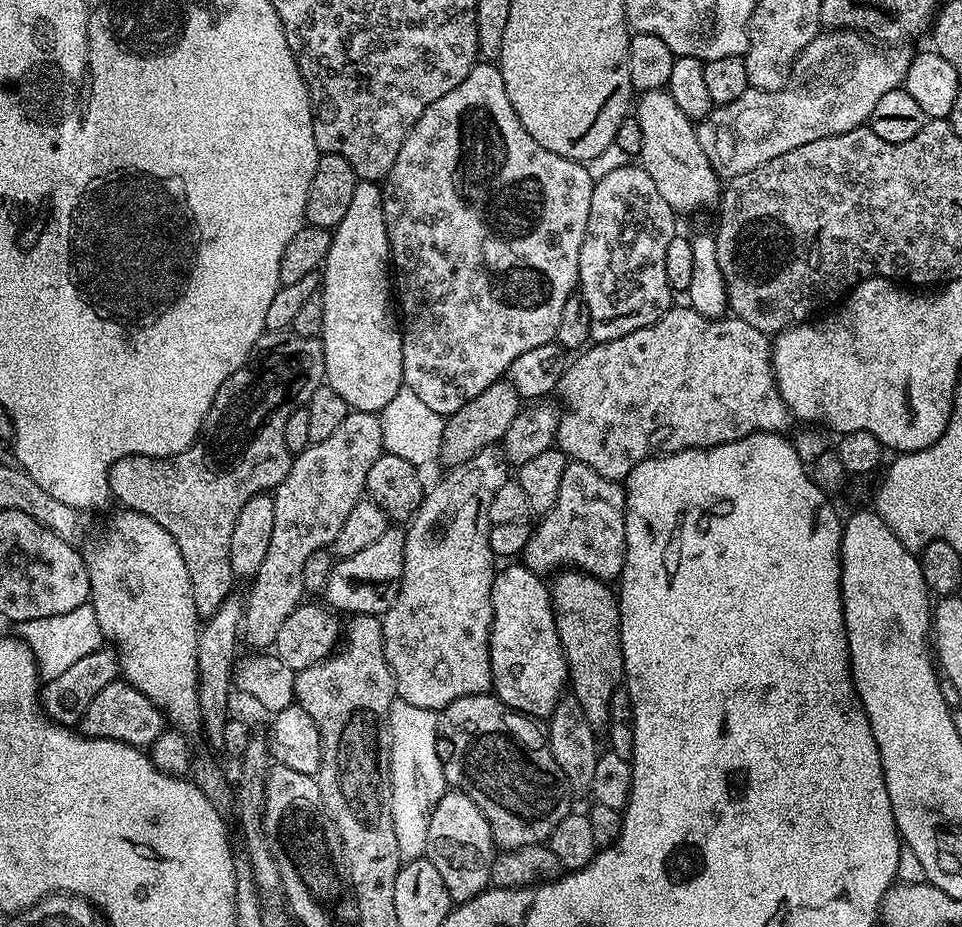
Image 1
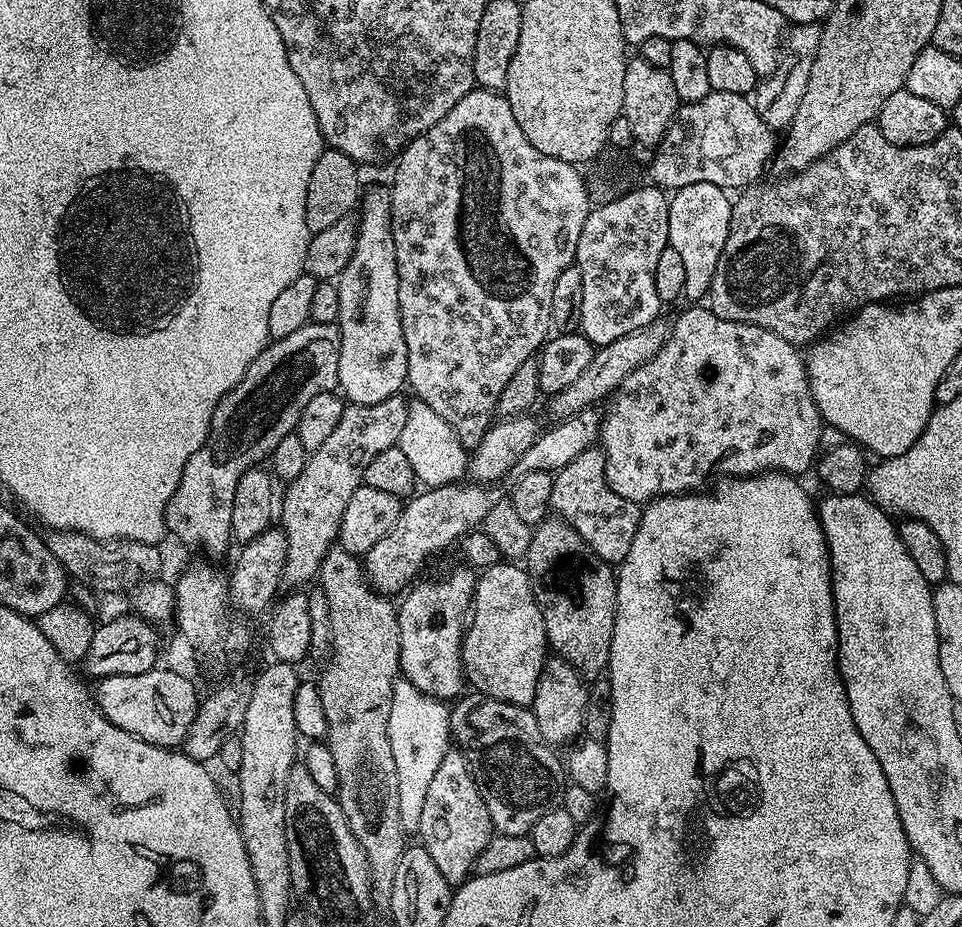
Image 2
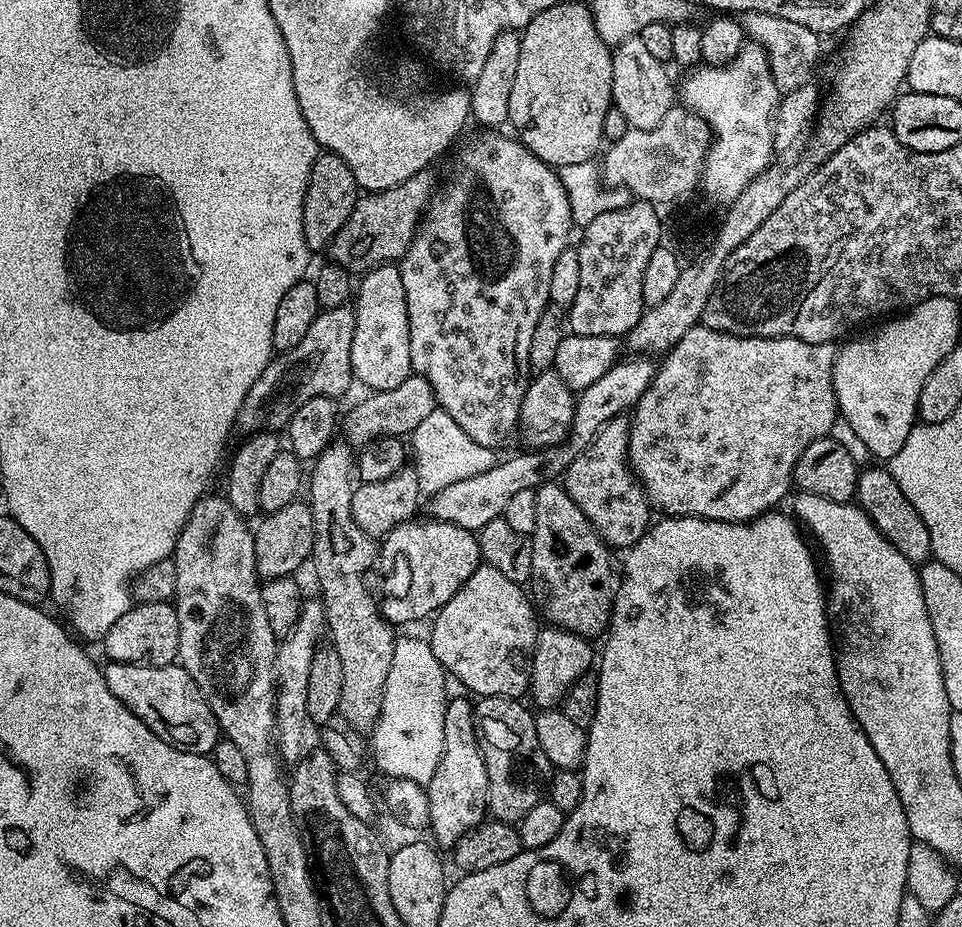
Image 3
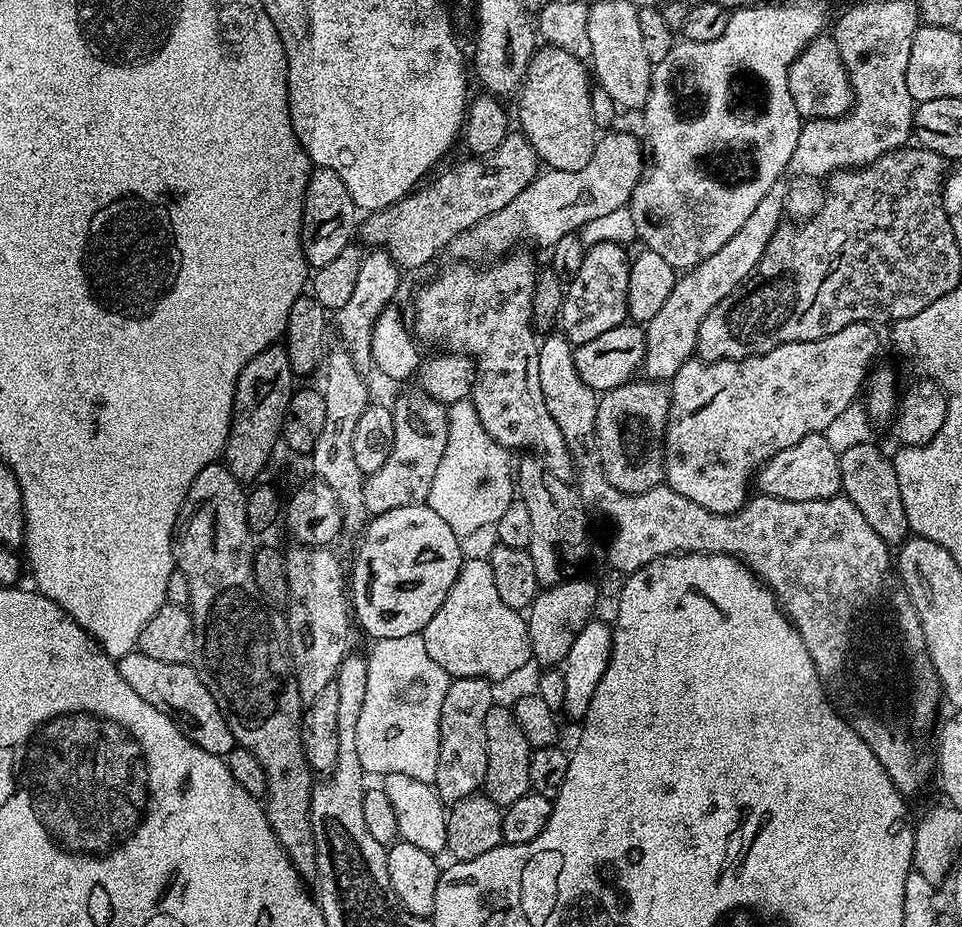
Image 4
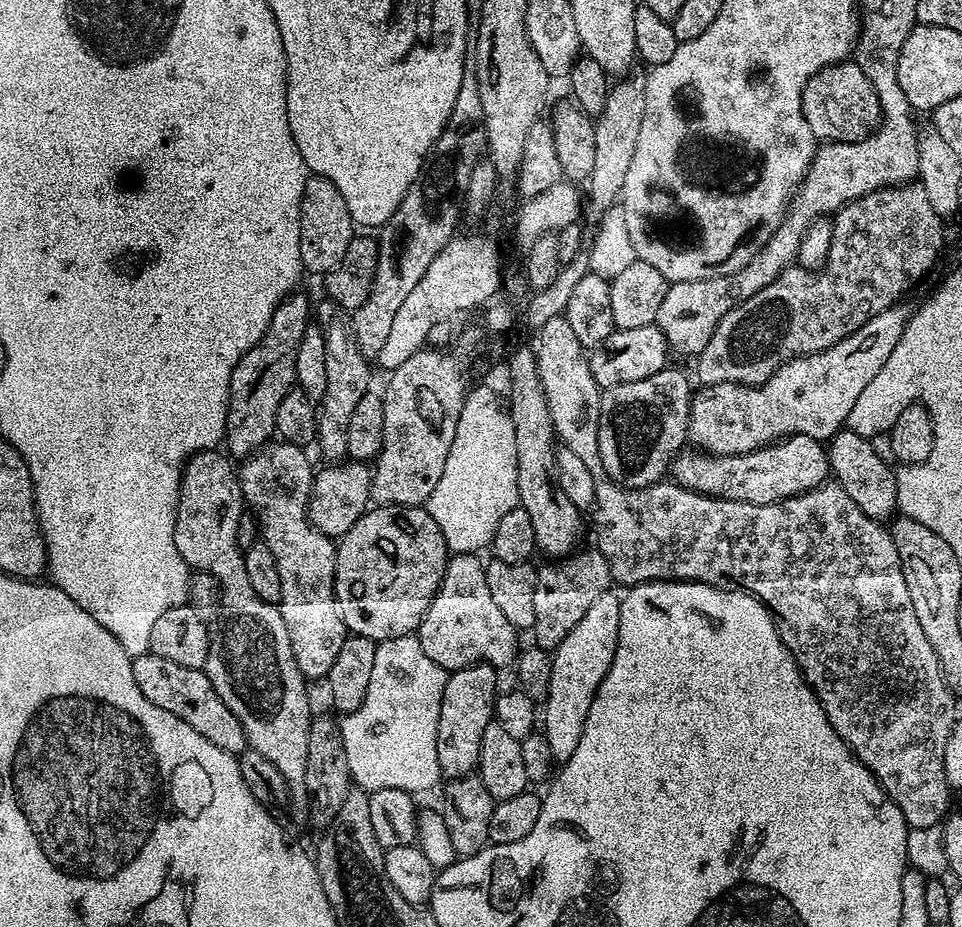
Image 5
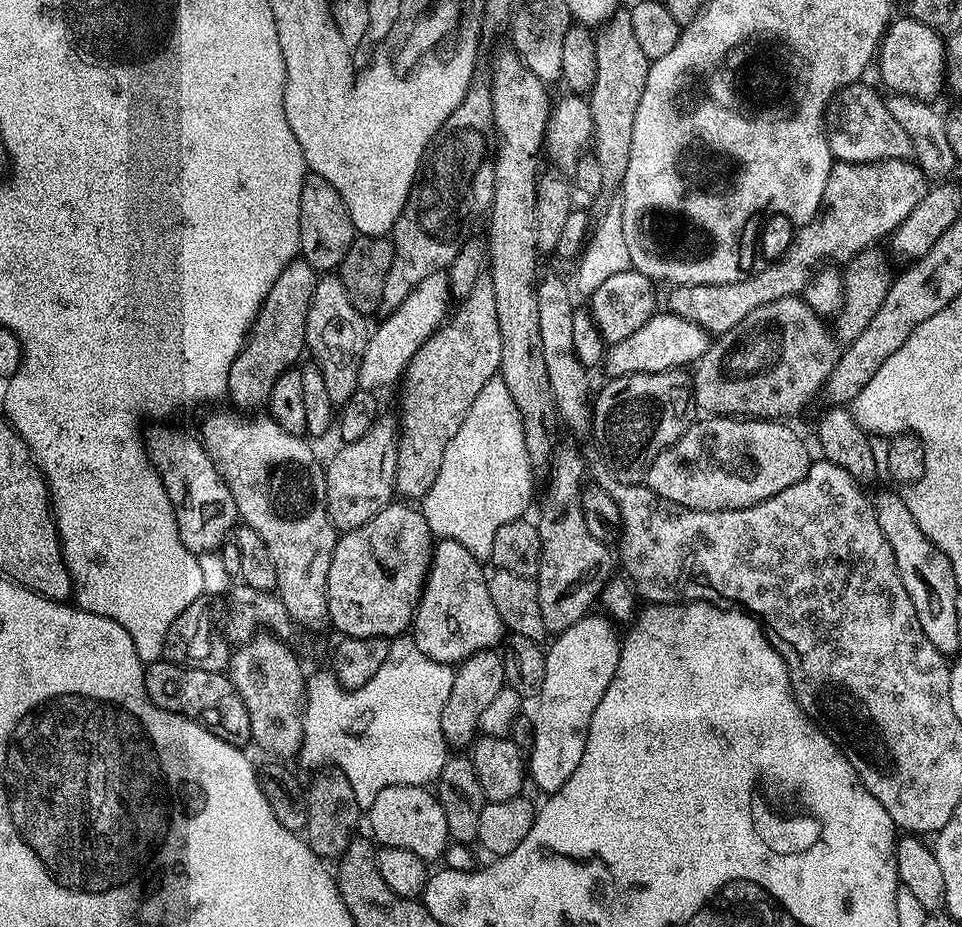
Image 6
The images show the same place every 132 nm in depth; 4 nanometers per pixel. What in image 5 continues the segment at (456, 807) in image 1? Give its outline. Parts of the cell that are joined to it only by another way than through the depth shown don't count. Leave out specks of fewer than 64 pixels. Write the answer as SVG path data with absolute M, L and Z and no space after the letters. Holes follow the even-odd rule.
M469 664L467 668L459 668L451 673L446 682L446 690L442 690L442 706L438 714L438 766L440 775L445 781L461 780L463 776L471 776L477 771L480 763L480 751L482 750L482 730L486 730L488 724L493 723L496 711L497 669L490 664Z

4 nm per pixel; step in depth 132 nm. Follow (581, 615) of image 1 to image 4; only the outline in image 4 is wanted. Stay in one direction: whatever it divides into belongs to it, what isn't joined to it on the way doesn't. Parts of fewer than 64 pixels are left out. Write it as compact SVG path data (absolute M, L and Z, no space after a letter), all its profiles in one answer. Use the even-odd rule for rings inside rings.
M535 454L523 457L525 460L515 465L514 484L518 489L519 499L524 501L527 512L530 514L530 546L527 552L534 558L534 574L541 586L560 584L564 580L577 575L576 568L584 564L588 551L592 548L592 540L588 537L589 509L580 501L580 493L569 481L554 478L552 471L544 465L543 459Z

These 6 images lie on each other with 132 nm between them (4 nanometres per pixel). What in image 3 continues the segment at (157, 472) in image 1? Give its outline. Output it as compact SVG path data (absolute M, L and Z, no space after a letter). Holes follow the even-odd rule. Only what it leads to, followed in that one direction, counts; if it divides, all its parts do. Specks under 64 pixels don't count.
M348 306L323 309L314 322L310 322L310 330L306 330L306 338L302 338L298 346L273 355L258 382L250 386L236 414L238 428L240 426L244 434L283 429L302 402L310 402L310 398L319 396L340 398L354 384L350 346L354 342L355 317L355 311Z

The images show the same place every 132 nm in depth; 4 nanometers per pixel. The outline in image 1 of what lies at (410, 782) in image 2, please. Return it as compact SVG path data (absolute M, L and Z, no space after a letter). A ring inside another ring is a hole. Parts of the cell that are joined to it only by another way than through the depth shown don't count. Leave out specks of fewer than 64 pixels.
M397 698L388 715L388 731L392 741L392 813L394 834L398 834L401 861L421 859L428 850L432 809L446 791L444 767L436 749L437 713L430 708L410 706Z

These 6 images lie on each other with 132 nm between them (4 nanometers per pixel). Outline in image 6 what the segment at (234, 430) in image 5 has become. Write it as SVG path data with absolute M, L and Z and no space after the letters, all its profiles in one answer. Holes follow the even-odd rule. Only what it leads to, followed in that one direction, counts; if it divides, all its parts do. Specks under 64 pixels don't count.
M297 258L289 262L286 270L278 274L274 286L270 286L270 294L266 294L256 321L248 330L244 347L230 366L227 395L232 396L237 407L256 410L259 404L260 407L267 405L268 395L278 380L278 374L293 367L297 363L296 359L305 355L306 314L317 279L316 269L304 259Z

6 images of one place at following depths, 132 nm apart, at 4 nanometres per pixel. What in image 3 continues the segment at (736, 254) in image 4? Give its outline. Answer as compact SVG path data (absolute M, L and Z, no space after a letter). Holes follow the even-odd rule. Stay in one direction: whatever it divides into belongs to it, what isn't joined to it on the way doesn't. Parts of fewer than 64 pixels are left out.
M628 358L618 362L598 382L586 386L576 396L576 409L572 419L572 428L568 432L566 442L553 444L550 448L523 450L513 460L504 460L493 463L490 470L476 474L474 478L464 478L454 486L446 486L446 490L431 497L431 519L445 520L448 524L457 524L463 528L479 530L486 526L486 522L503 517L506 506L513 494L521 490L539 488L541 484L550 484L559 481L564 471L570 466L572 459L584 451L604 427L616 416L624 416L638 401L650 386L657 370L655 363L651 364L648 358Z

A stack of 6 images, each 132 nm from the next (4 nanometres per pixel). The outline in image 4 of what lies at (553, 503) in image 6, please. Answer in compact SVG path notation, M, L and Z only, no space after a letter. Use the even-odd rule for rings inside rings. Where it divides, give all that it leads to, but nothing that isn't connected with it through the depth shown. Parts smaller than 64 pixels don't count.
M569 578L537 591L531 608L527 609L528 637L535 663L540 663L540 666L563 665L566 654L570 654L570 648L574 646L574 638L578 638L580 631L593 619L596 588L590 581L580 579Z

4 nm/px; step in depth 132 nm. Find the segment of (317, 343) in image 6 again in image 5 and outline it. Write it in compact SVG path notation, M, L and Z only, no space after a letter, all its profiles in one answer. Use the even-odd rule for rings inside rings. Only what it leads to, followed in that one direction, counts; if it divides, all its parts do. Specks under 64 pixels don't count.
M325 299L320 308L318 327L324 332L326 342L326 394L318 401L318 445L325 461L340 462L348 456L346 426L358 402L370 390L368 368L370 362L360 353L356 333L352 331L349 313L339 308L333 300Z

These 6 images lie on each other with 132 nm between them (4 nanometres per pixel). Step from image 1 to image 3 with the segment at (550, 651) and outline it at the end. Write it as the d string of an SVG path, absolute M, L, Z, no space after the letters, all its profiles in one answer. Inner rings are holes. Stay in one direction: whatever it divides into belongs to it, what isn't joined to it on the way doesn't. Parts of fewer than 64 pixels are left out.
M481 563L466 582L435 613L430 643L434 658L469 693L520 698L529 691L532 655L538 639L538 612L529 593L494 566Z

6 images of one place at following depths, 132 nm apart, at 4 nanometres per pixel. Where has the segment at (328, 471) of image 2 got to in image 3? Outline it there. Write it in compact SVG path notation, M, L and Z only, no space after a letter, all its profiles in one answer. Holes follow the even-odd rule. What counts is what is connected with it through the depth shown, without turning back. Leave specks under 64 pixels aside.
M410 375L402 386L394 386L394 390L385 392L372 392L368 394L361 404L356 404L348 412L348 417L342 420L342 436L349 445L363 446L371 444L374 440L379 440L386 436L407 437L422 423L426 414L430 414L438 407L436 395L426 382L426 378L418 375Z

